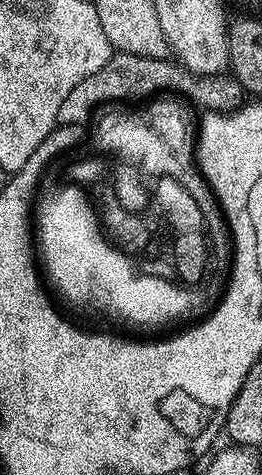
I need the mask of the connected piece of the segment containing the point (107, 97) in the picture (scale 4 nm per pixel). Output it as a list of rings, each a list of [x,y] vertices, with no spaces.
[[[114,53],[104,65],[104,69],[96,69],[92,77],[84,77],[68,97],[60,104],[58,122],[62,125],[83,125],[91,122],[90,114],[97,107],[105,108],[107,105],[118,105],[121,99],[134,99],[130,101],[146,101],[151,97],[169,93],[174,97],[196,99],[199,103],[206,103],[207,107],[230,108],[238,104],[239,94],[242,91],[240,81],[233,74],[221,75],[197,75],[183,67],[173,58],[153,59],[152,57],[140,57],[132,53]]]

